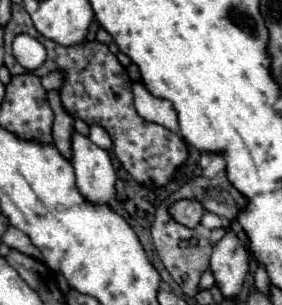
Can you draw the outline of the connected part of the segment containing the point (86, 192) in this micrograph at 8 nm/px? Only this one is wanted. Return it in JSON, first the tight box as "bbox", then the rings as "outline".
{"bbox":[72,133,116,205],"outline":[[[74,133],[72,167],[76,171],[76,187],[94,205],[110,205],[116,197],[116,171],[108,151],[94,145],[88,137]]]}

